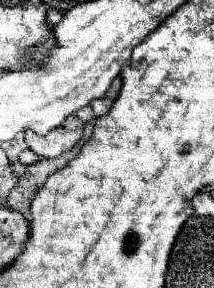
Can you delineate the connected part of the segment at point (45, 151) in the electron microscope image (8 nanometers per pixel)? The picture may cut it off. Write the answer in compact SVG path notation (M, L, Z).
M68 118L66 124L50 130L44 136L38 136L32 130L26 130L24 138L26 138L28 148L34 154L38 154L42 158L56 158L62 152L66 152L72 146L76 146L82 140L82 134L84 134L84 122Z

